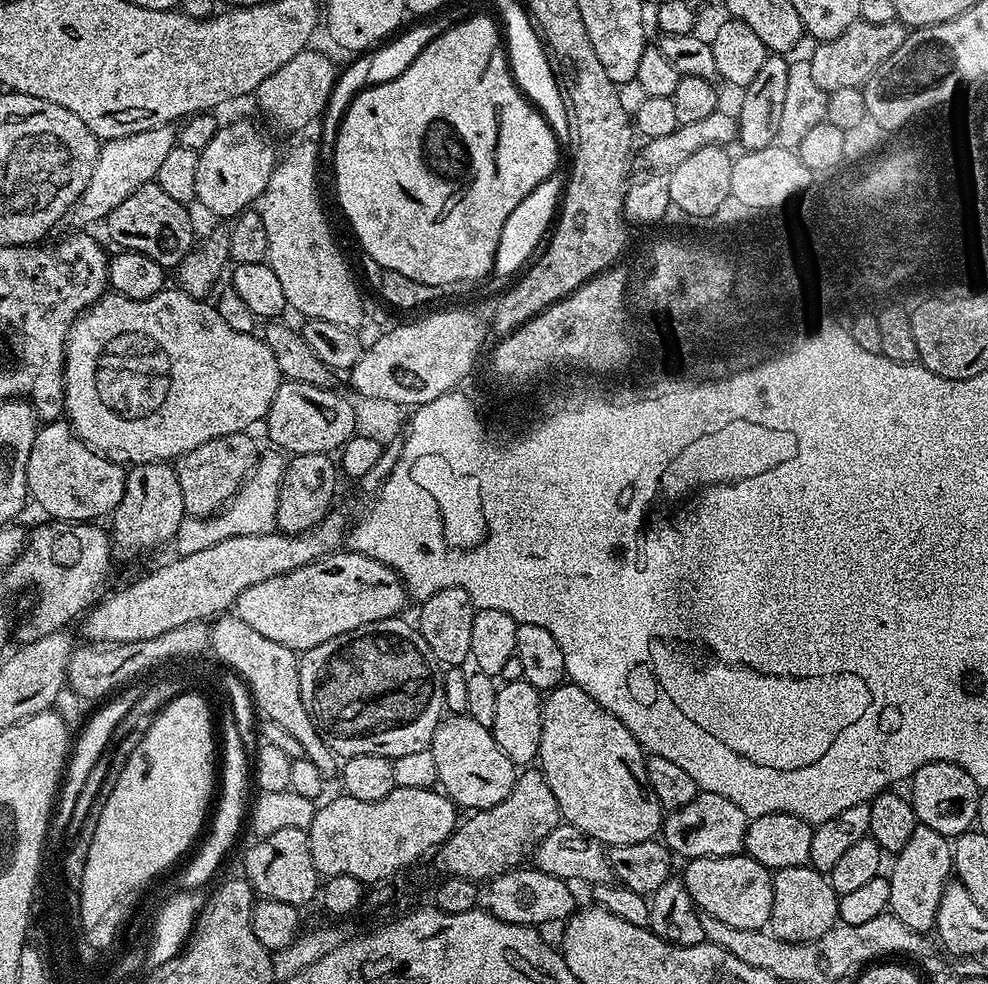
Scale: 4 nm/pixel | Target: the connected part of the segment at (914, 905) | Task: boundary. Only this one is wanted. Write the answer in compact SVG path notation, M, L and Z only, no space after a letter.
M917 823L914 834L910 834L906 846L902 846L902 850L895 853L893 860L896 861L892 864L892 872L887 873L888 885L890 886L888 908L898 918L899 922L904 923L913 932L928 934L935 929L936 919L938 918L938 902L942 902L944 888L949 884L950 877L954 872L952 845L953 841L949 837L938 834L938 830L930 830L930 826Z

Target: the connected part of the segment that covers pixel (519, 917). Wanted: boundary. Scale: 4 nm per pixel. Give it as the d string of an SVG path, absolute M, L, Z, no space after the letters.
M521 866L504 872L487 883L484 906L492 916L511 924L536 928L544 923L561 923L569 918L578 906L570 888L571 885L567 881L546 874L535 866Z

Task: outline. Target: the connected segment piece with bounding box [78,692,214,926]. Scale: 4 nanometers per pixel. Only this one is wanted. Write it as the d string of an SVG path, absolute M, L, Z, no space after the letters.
M186 692L169 700L151 717L152 725L144 728L144 736L138 746L134 746L134 754L130 754L126 766L122 766L122 775L114 785L114 790L110 790L110 798L106 798L102 814L98 814L98 826L94 826L94 842L90 842L90 854L86 854L86 870L82 873L82 886L78 890L78 917L81 925L103 925L100 923L103 922L104 915L107 912L109 915L124 900L123 896L128 896L135 888L150 883L155 876L162 875L188 847L191 849L197 843L205 827L206 817L210 812L210 801L214 796L214 712L212 716L204 700L206 699L203 695Z

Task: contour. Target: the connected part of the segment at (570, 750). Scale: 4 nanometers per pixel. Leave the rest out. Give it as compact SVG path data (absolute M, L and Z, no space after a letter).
M560 684L543 697L542 703L544 713L538 767L546 778L546 786L550 786L554 798L558 798L563 823L573 824L605 846L653 839L662 828L662 809L650 786L650 778L646 778L646 753L634 734L630 734L614 714L598 706L598 702L577 684Z

